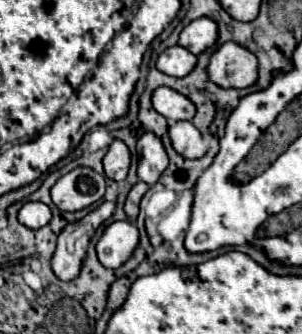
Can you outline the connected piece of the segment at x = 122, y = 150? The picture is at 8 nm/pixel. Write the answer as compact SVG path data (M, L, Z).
M115 139L105 157L103 157L103 169L105 169L105 175L113 181L123 181L127 177L127 171L129 171L129 163L131 163L131 155L129 155L129 149L127 145L121 141L121 139Z

